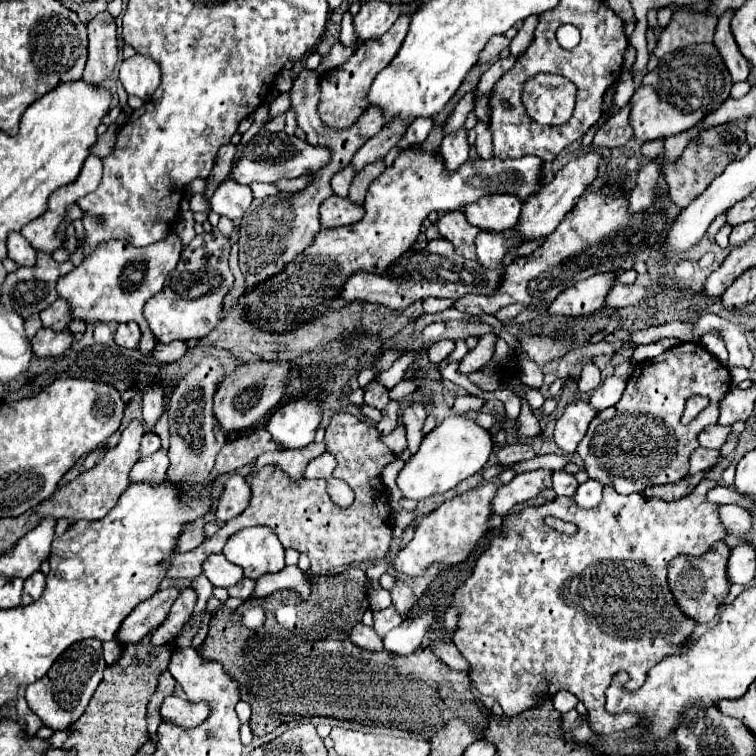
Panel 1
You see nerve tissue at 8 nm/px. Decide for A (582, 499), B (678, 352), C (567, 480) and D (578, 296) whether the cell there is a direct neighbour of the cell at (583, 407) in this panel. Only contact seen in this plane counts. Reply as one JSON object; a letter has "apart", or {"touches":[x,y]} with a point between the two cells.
{"A":"apart","B":{"touches":[586,430]},"C":"apart","D":"apart"}

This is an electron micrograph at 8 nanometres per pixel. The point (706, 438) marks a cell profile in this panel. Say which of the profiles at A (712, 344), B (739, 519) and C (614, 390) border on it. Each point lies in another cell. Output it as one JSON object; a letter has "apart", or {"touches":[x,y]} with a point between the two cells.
{"A":"apart","B":"apart","C":"apart"}

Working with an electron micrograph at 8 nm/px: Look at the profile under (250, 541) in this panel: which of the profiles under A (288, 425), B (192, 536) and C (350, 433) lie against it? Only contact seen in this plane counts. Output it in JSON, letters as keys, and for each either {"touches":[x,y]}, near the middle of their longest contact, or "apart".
{"A":"apart","B":"apart","C":{"touches":[254,526]}}

